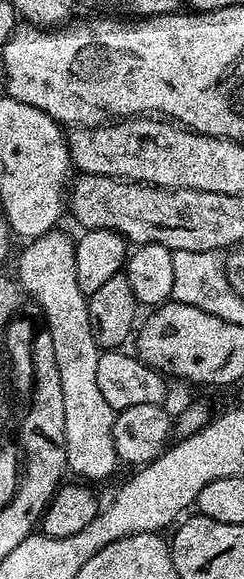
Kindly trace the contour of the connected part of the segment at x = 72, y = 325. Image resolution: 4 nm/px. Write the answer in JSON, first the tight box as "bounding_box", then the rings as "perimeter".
{"bounding_box":[16,228,119,479],"perimeter":[[[54,228],[48,234],[26,241],[25,251],[17,262],[16,281],[22,291],[29,294],[37,301],[41,314],[45,317],[44,329],[51,336],[55,344],[55,364],[59,364],[59,380],[63,383],[63,409],[65,417],[65,447],[67,448],[67,460],[69,470],[78,479],[105,478],[116,466],[119,466],[119,459],[115,452],[115,440],[113,439],[113,416],[115,411],[107,400],[103,400],[103,392],[99,392],[97,381],[97,370],[99,356],[102,351],[99,349],[95,336],[91,332],[91,320],[89,319],[89,300],[79,288],[79,280],[75,280],[75,252],[77,247],[74,239],[60,234],[60,229]]]}

